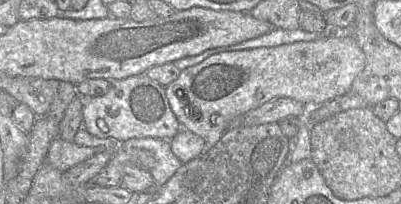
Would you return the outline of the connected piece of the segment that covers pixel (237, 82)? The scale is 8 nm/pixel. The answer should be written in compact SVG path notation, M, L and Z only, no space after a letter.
M328 29L328 32L325 34L324 37L311 42L285 44L277 47L263 47L239 51L227 51L211 55L201 63L182 70L180 72L179 77L165 87L165 92L169 105L173 113L175 114L177 120L181 124L181 127L186 128L187 130L191 131L194 134L197 134L198 136L204 139L204 153L206 153L220 140L222 135L231 127L231 122L236 117L250 110L256 109L269 101L278 98L291 98L305 104L307 107L317 107L346 93L349 93L351 90L352 83L364 69L365 62L365 53L363 52L363 50L361 49L361 47L359 46L359 44L353 36L348 34L341 34L340 32L329 34Z

